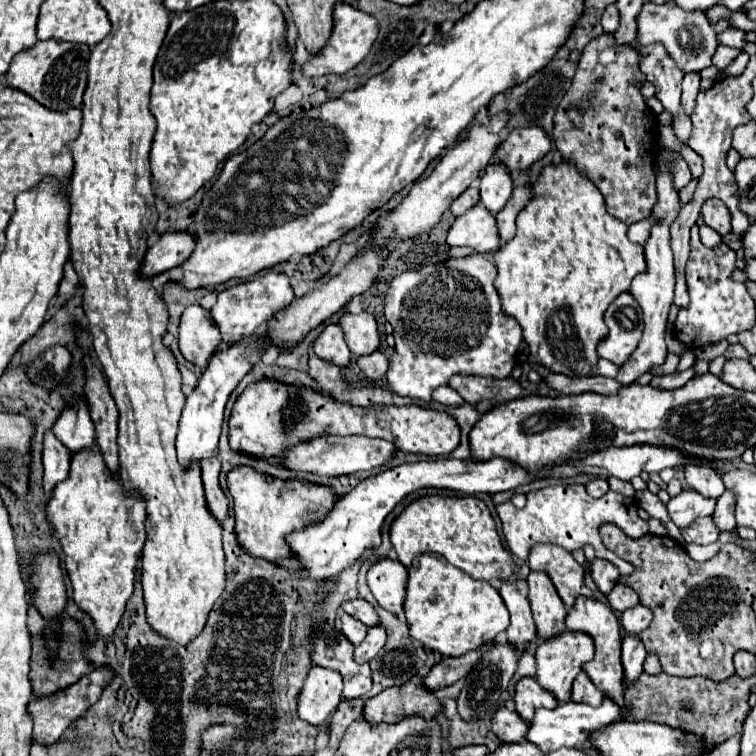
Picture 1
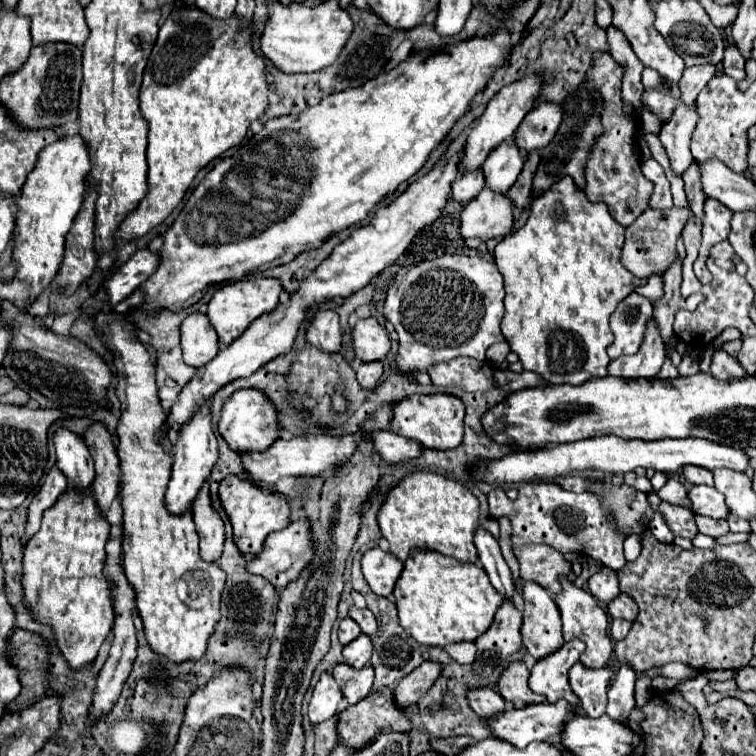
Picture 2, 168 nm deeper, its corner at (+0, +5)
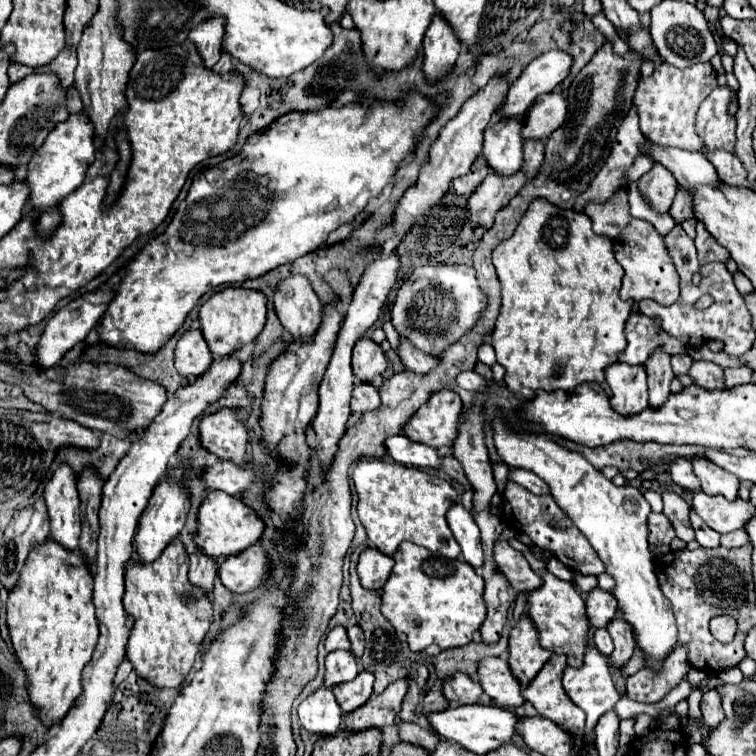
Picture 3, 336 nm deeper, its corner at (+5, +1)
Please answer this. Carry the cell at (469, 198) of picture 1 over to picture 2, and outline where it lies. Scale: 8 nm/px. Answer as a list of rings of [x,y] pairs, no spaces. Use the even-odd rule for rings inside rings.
[[[471,172],[471,176],[457,176],[453,182],[451,198],[459,204],[467,204],[483,190],[483,172]]]

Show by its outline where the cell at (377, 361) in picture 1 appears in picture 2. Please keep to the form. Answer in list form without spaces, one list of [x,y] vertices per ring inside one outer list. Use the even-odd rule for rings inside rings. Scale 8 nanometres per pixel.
[[[375,360],[375,362],[361,362],[361,366],[357,368],[357,380],[363,388],[373,388],[383,374],[383,362]]]

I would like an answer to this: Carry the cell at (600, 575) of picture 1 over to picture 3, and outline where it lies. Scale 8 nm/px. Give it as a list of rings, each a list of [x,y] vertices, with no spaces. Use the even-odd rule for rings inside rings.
[[[594,588],[586,598],[586,616],[590,628],[606,628],[616,618],[616,600],[600,588]]]

